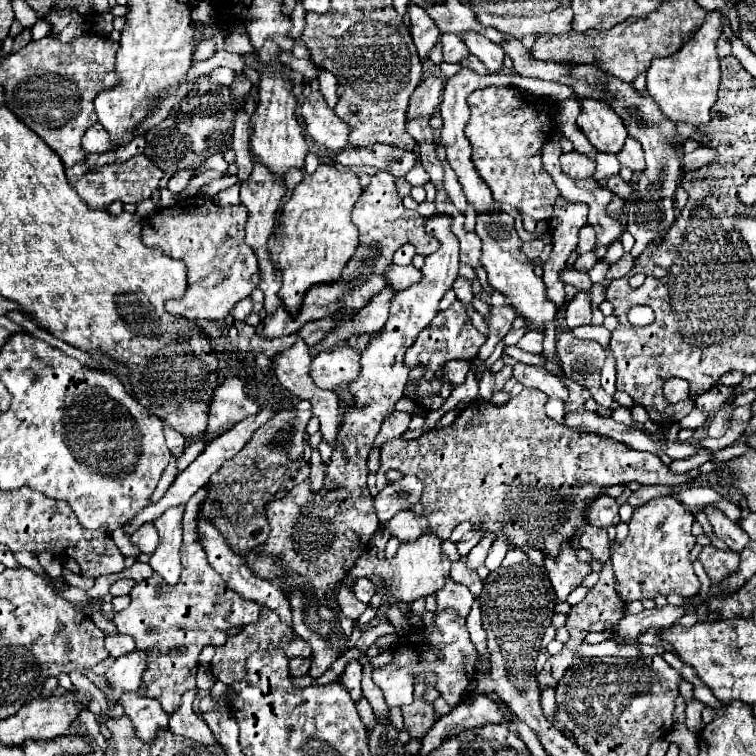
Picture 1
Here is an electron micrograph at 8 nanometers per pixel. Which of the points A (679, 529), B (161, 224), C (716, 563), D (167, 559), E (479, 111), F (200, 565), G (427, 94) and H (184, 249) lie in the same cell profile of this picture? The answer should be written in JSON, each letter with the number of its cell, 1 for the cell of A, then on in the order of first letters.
{"A":1,"B":2,"C":3,"D":4,"E":5,"F":6,"G":7,"H":2}

